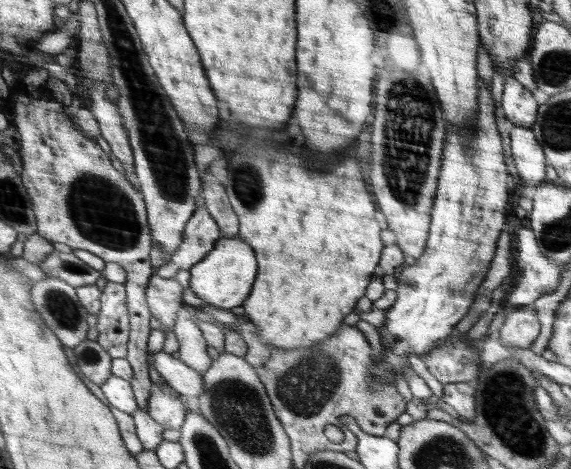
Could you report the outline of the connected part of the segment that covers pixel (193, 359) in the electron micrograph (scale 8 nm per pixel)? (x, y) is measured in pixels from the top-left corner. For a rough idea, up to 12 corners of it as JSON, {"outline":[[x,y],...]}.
{"outline":[[180,300],[172,329],[178,361],[204,373],[213,360],[208,342]]}

